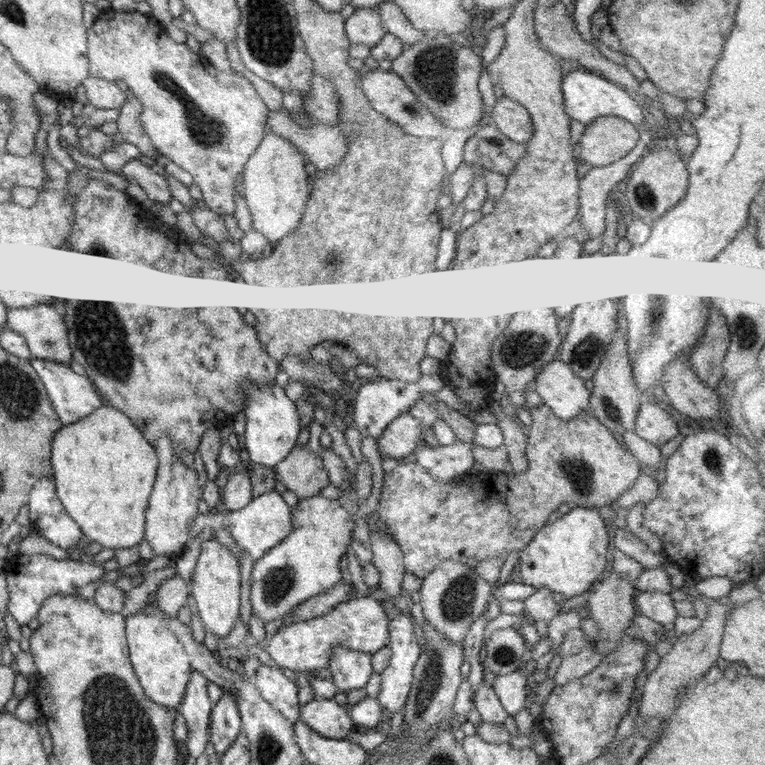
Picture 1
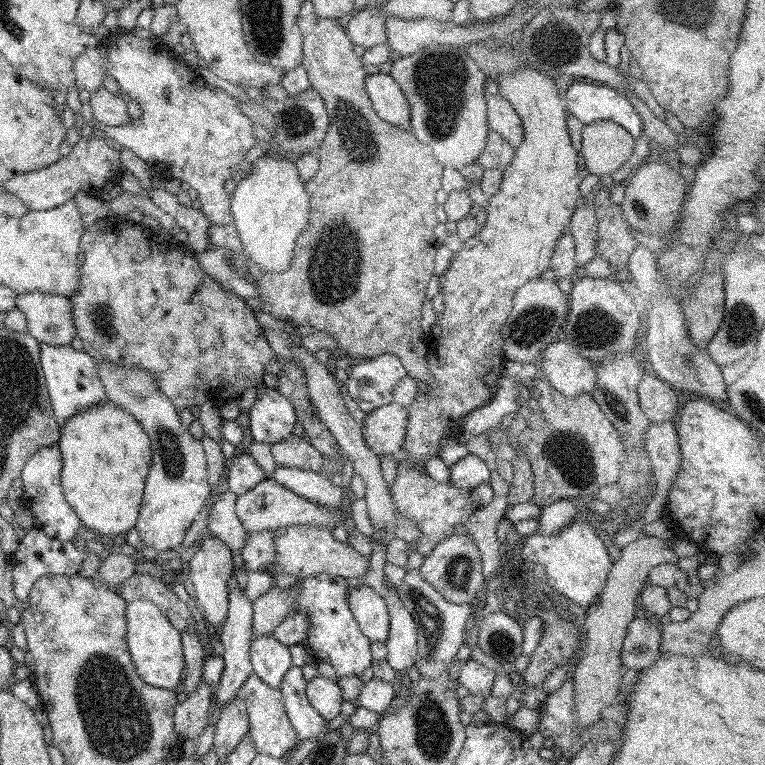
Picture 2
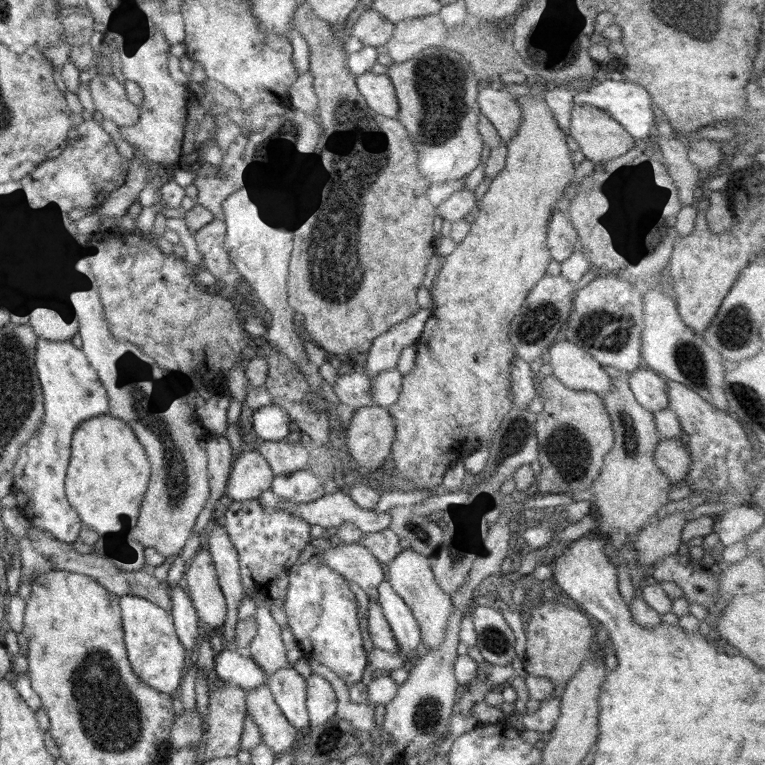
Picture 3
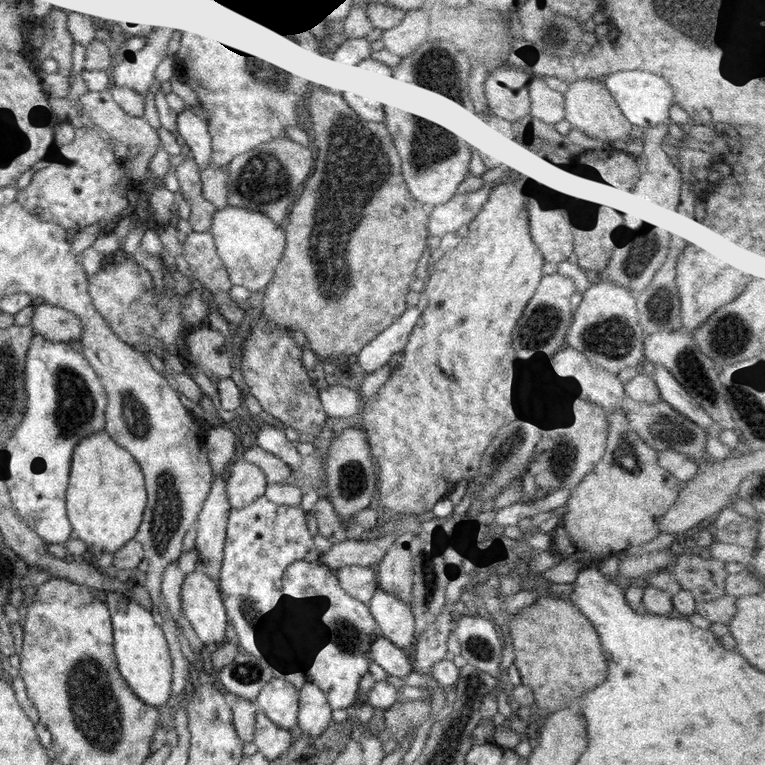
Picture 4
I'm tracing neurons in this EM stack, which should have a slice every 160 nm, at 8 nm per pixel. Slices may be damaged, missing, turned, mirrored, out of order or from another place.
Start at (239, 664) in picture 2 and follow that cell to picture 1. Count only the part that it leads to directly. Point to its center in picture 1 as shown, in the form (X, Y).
(225, 724)

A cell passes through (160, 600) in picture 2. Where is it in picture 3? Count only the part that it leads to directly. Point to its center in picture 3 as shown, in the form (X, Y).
(62, 555)

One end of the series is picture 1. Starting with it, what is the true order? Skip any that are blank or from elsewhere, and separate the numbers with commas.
1, 2, 3, 4

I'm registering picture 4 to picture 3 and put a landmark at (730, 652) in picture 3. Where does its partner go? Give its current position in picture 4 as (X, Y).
(729, 655)

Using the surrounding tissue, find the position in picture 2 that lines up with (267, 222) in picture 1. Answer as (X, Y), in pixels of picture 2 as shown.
(267, 228)

